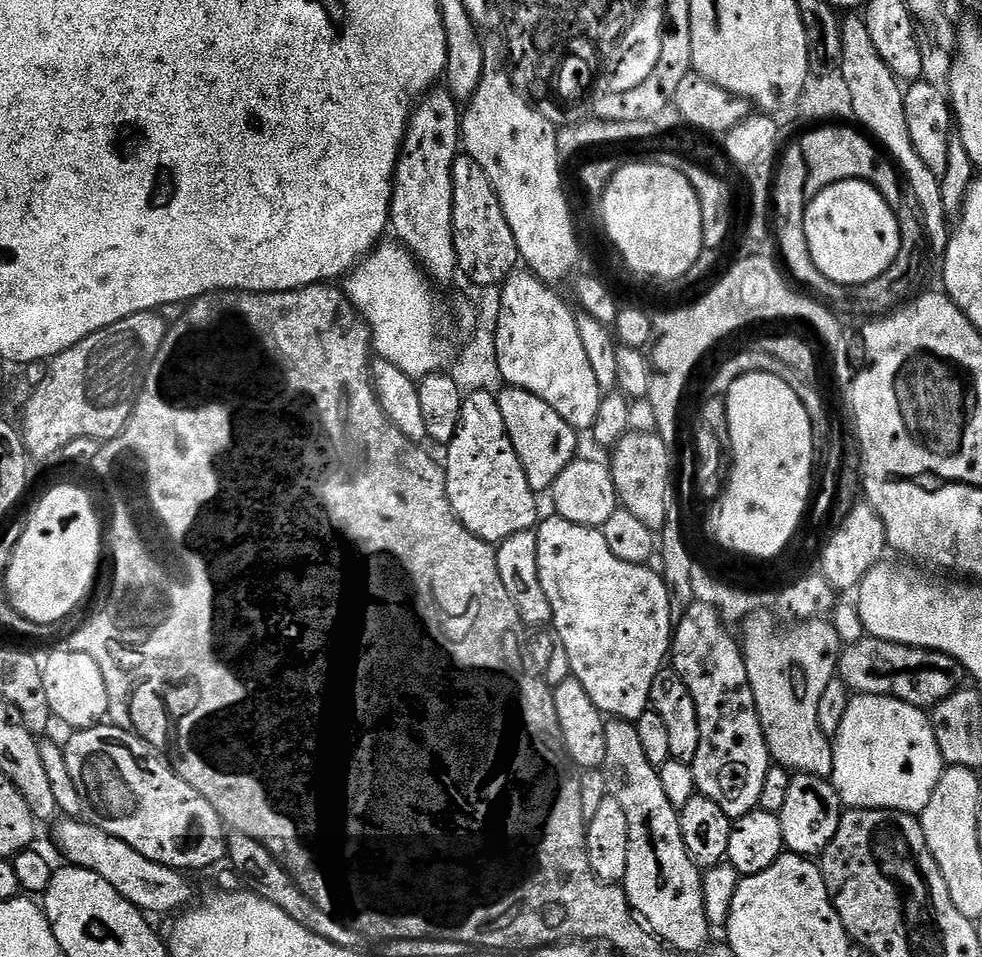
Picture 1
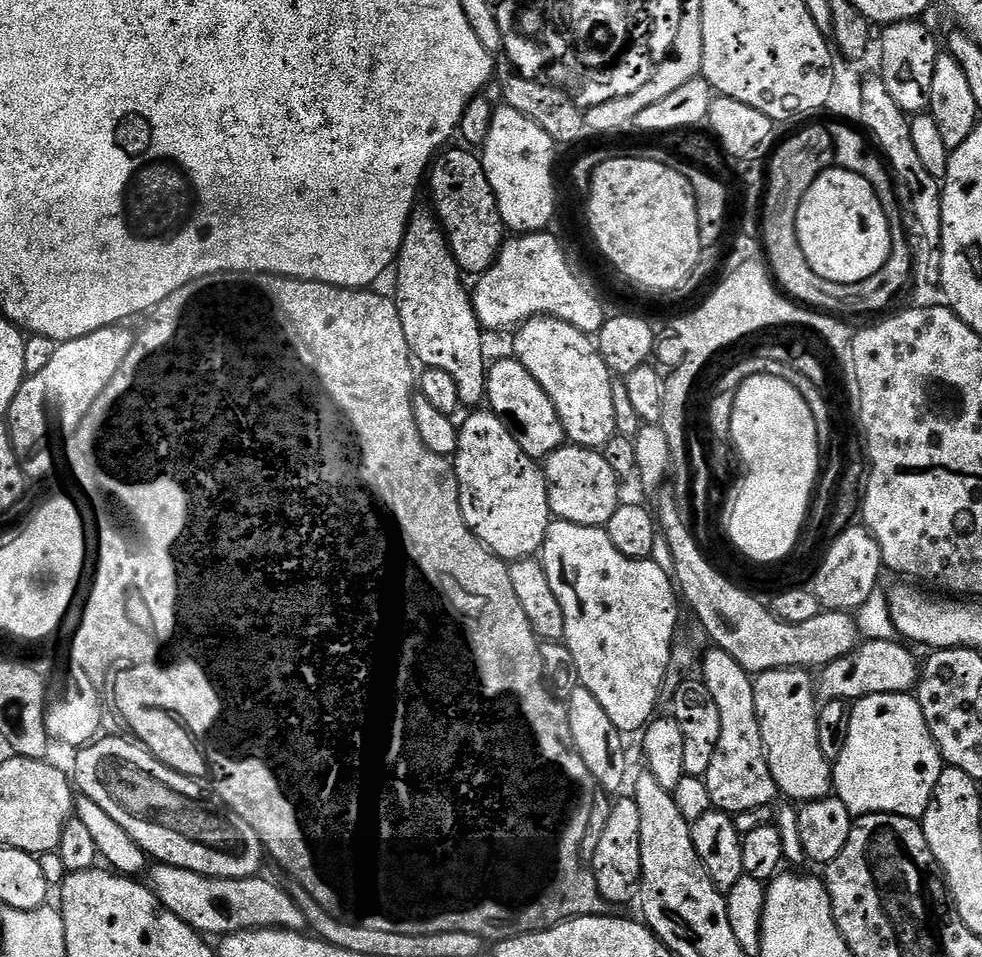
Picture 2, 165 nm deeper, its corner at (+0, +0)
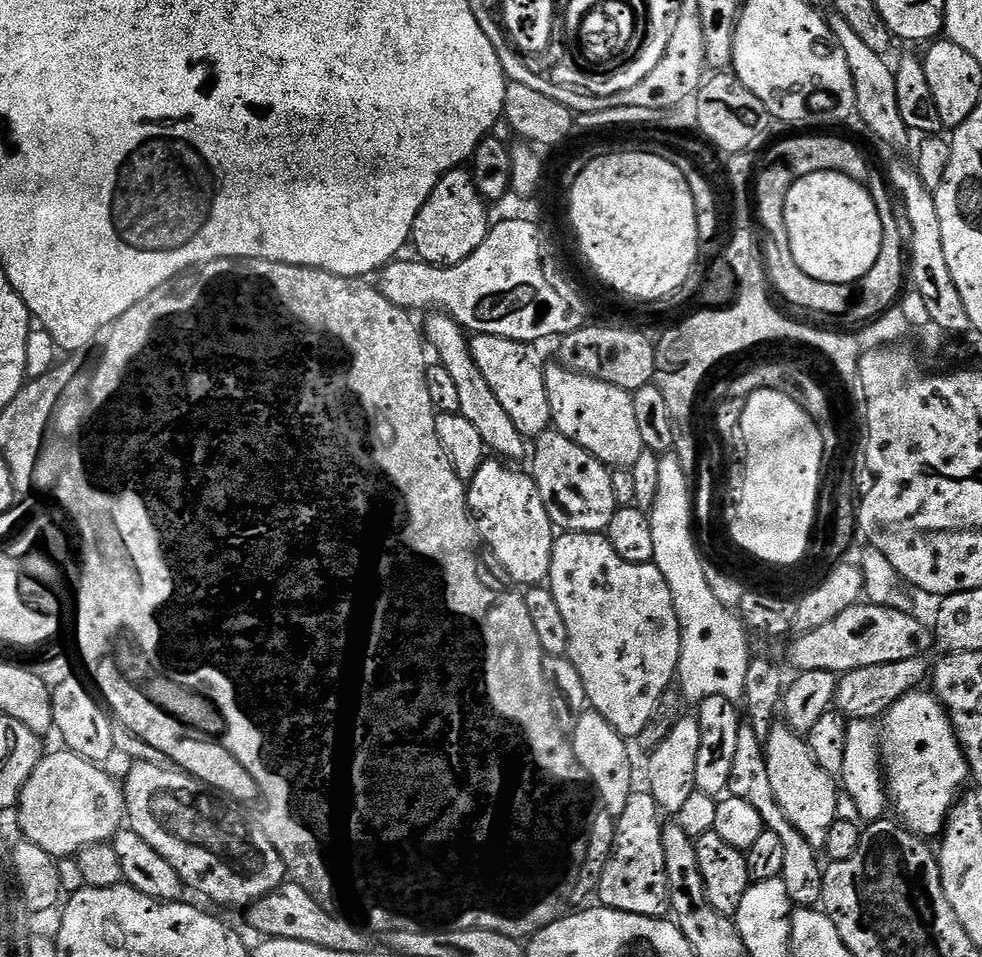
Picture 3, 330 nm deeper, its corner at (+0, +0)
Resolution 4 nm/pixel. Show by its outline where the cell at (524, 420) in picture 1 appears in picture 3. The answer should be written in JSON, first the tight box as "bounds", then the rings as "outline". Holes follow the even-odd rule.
{"bounds":[470,335,552,438],"outline":[[[473,335],[470,347],[478,370],[482,370],[482,378],[490,382],[490,390],[494,390],[498,402],[502,402],[502,410],[510,414],[510,422],[518,426],[521,434],[526,438],[535,438],[549,431],[552,411],[544,381],[546,360],[540,357],[540,348],[535,343],[486,335]]]}

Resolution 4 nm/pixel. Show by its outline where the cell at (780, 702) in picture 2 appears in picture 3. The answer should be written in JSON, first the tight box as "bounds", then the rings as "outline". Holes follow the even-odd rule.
{"bounds":[764,722,838,850],"outline":[[[783,722],[773,723],[768,739],[764,745],[764,757],[768,763],[770,787],[774,790],[774,798],[778,798],[778,806],[782,806],[782,814],[790,818],[790,822],[817,850],[823,849],[826,834],[830,834],[830,826],[838,819],[836,812],[837,781],[812,757],[807,739],[790,730]]]}

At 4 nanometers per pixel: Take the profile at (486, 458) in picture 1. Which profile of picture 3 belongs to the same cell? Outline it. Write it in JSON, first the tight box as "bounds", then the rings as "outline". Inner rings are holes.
{"bounds":[467,458,554,586],"outline":[[[488,458],[474,478],[467,481],[468,511],[471,512],[479,539],[488,543],[494,559],[516,586],[540,586],[548,579],[552,561],[554,525],[546,514],[542,494],[527,471],[515,472],[500,458]]]}

